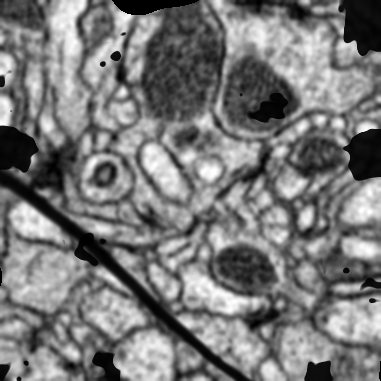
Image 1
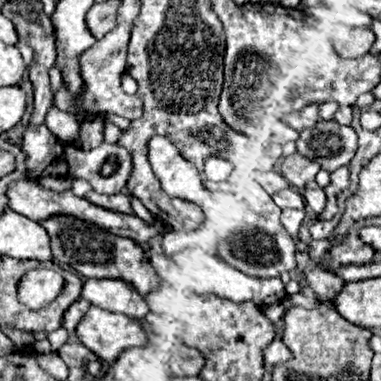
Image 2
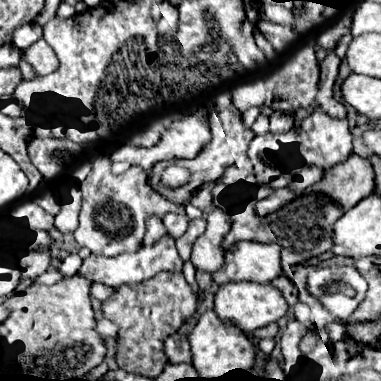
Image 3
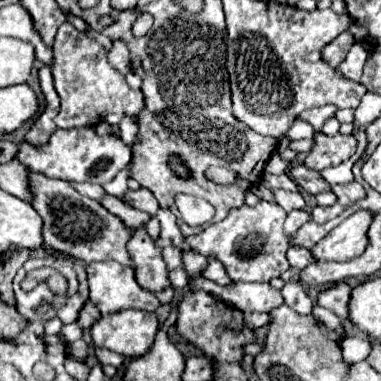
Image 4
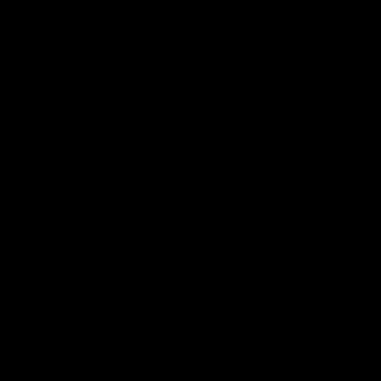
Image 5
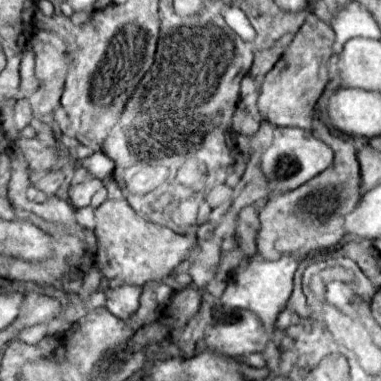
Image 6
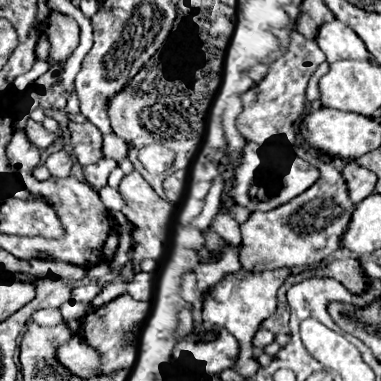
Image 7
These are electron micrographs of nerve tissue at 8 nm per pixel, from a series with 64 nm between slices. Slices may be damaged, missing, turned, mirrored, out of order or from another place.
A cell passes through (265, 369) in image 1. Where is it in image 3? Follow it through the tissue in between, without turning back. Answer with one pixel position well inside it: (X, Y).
(105, 329)

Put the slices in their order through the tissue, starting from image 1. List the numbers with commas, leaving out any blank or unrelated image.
1, 2, 3, 4, 6, 7

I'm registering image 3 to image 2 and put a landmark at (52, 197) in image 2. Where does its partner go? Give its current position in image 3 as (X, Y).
(321, 187)

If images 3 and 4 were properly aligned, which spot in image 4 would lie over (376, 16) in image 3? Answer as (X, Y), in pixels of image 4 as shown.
(0, 20)

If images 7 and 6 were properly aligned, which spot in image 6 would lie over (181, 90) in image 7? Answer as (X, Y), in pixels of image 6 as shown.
(165, 109)

